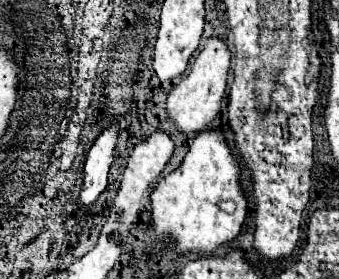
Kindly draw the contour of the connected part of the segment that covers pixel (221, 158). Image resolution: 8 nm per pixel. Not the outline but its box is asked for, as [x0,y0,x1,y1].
[151,130,247,256]

